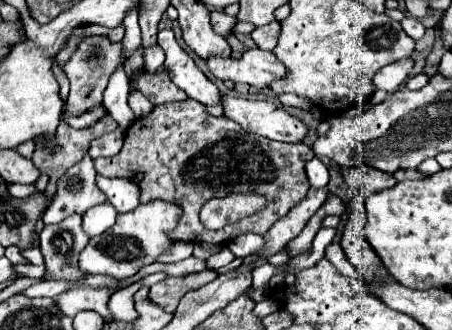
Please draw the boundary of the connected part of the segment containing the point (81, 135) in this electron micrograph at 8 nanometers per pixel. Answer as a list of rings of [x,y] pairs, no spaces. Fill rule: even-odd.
[[[109,113],[95,121],[93,125],[85,127],[85,129],[73,129],[67,123],[61,123],[57,127],[57,149],[55,153],[45,151],[41,145],[37,145],[35,153],[33,153],[33,163],[41,173],[49,175],[49,185],[47,185],[47,195],[53,195],[57,191],[57,181],[67,173],[69,167],[73,167],[75,163],[79,163],[87,149],[89,143],[103,135],[103,133],[111,133],[117,129],[117,123],[113,117],[109,117]]]

